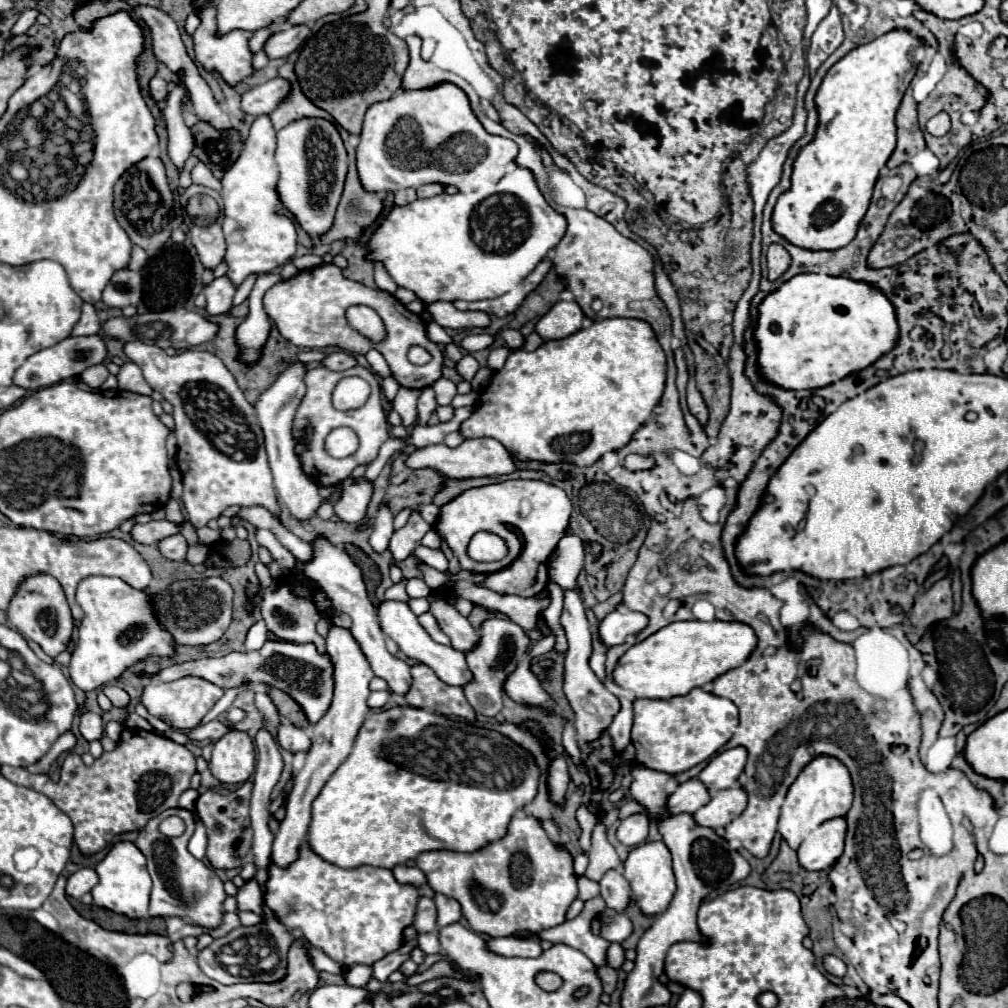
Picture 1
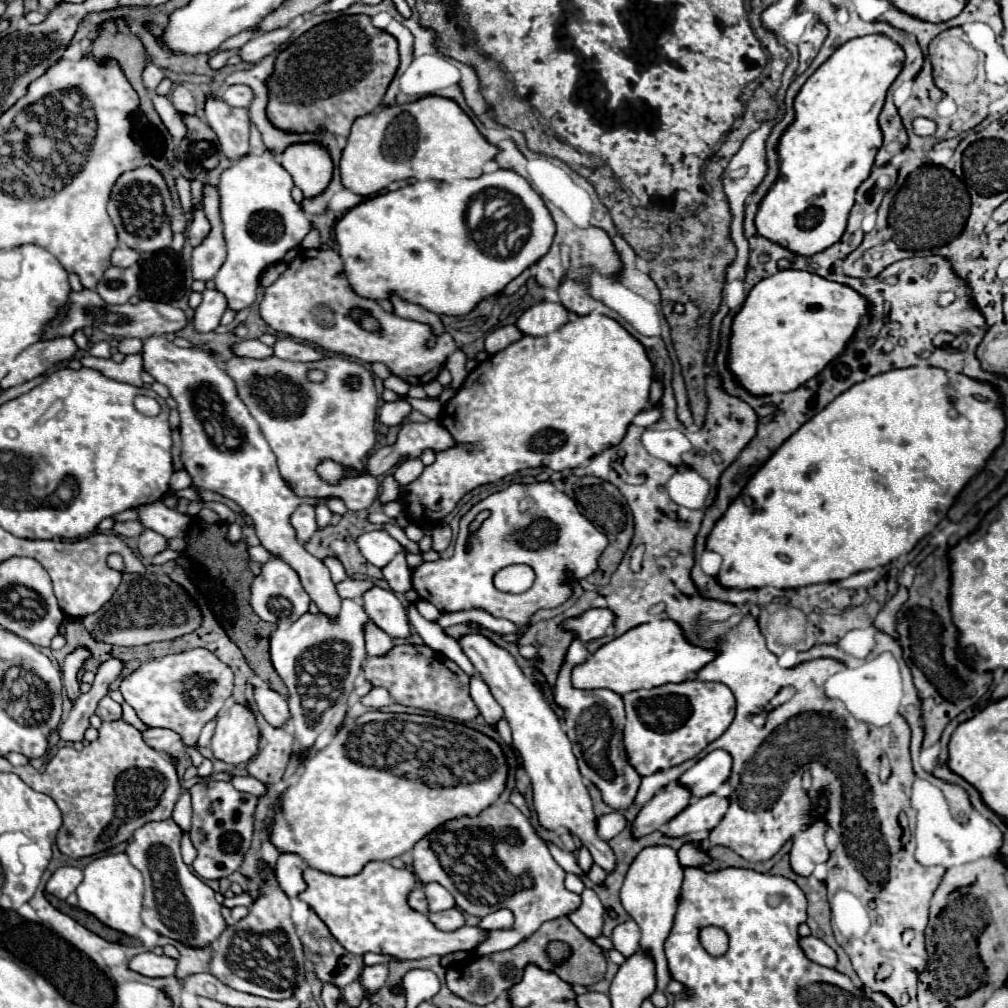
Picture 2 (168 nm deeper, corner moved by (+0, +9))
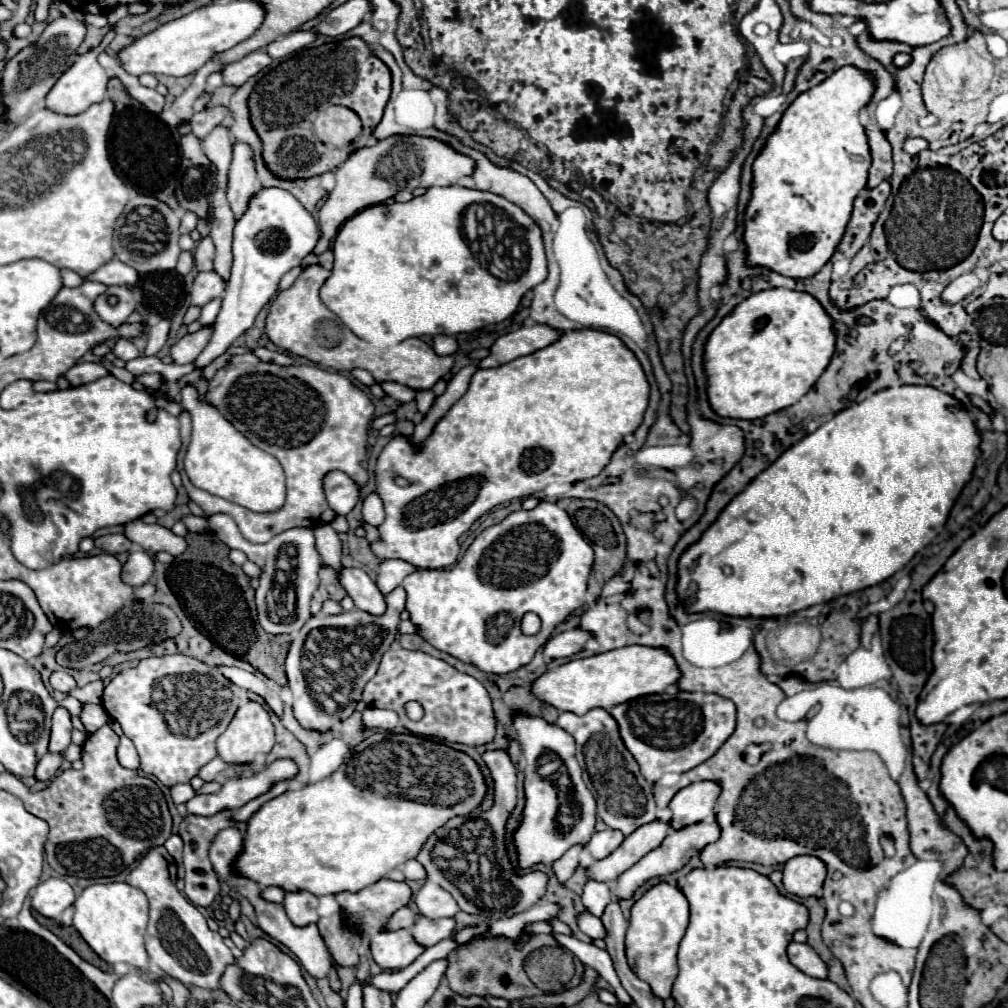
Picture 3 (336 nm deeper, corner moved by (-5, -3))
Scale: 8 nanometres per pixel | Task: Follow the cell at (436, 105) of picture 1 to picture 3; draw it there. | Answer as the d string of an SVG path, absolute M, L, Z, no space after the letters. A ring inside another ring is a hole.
M392 135L388 139L378 141L372 147L362 147L352 151L344 165L336 169L336 187L328 195L324 207L320 209L320 229L322 237L314 247L314 255L320 257L328 251L330 241L338 233L344 221L354 217L356 213L364 211L366 207L384 203L392 199L402 189L416 189L416 187L450 187L456 181L470 177L476 171L476 161L464 153L458 153L452 145L438 141L434 137L422 135Z

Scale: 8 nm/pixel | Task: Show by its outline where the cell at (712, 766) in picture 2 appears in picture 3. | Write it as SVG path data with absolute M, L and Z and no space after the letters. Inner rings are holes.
M696 781L680 789L670 801L672 827L680 829L698 821L704 821L714 813L714 805L720 797L722 787L714 781Z

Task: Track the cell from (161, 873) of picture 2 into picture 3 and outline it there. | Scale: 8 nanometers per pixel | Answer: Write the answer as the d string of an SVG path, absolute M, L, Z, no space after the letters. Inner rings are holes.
M154 847L146 851L134 869L128 873L128 883L142 889L150 901L150 921L144 935L146 951L150 959L168 975L190 987L218 989L220 975L226 965L234 961L232 951L224 943L218 931L208 927L206 917L192 905L182 891L176 887L176 871L172 869L170 859L164 855L164 847Z

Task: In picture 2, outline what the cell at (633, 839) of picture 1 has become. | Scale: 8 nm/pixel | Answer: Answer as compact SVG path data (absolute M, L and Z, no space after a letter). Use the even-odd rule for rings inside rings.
M613 811L613 813L597 819L597 833L603 841L609 841L609 839L617 837L625 827L627 827L627 819L619 811Z

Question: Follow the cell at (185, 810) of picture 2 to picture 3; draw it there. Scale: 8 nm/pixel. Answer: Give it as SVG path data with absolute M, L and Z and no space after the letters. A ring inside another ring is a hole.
M176 833L176 835L172 835L166 843L164 843L164 847L168 849L168 853L176 859L176 863L182 863L182 849L184 849L184 841L182 841L182 837Z

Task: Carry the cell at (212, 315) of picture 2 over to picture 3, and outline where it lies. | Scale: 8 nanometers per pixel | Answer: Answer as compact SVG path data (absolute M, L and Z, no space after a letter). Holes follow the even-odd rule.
M206 325L200 331L182 337L172 349L170 349L170 357L174 359L174 363L192 363L196 359L196 355L202 353L204 345L208 345L210 337L212 337L212 329L214 325Z

